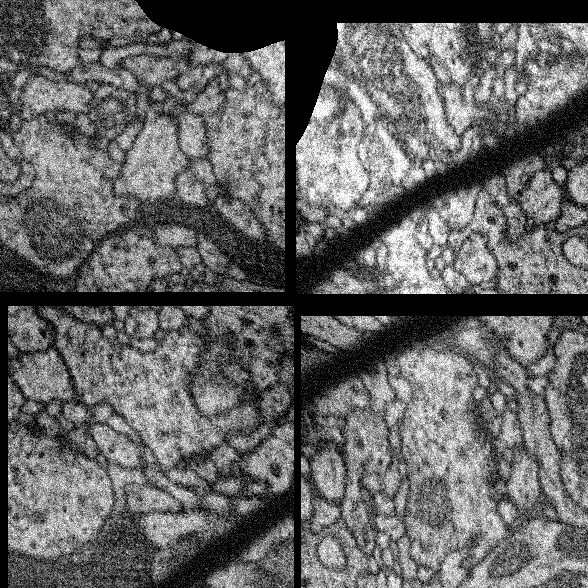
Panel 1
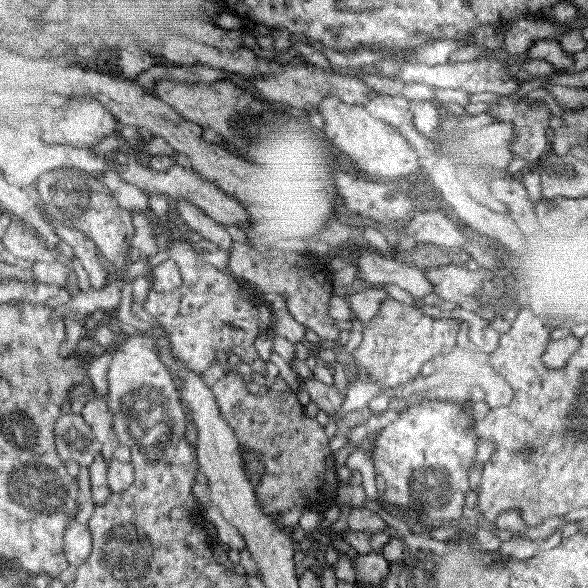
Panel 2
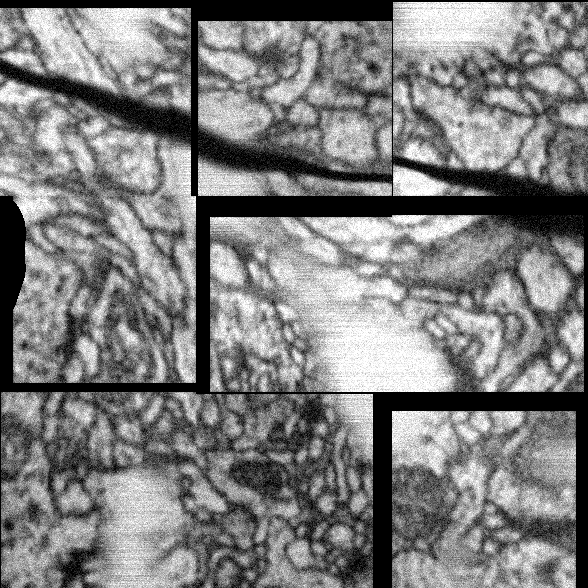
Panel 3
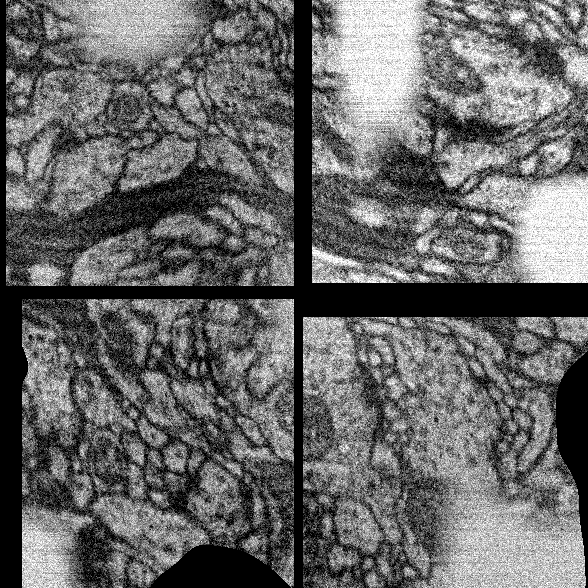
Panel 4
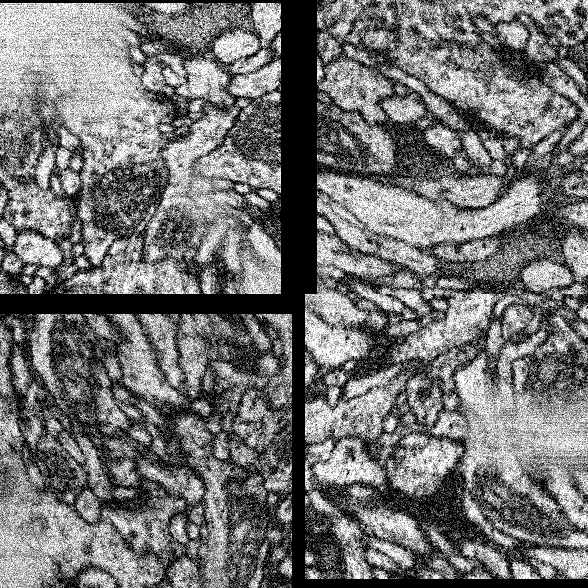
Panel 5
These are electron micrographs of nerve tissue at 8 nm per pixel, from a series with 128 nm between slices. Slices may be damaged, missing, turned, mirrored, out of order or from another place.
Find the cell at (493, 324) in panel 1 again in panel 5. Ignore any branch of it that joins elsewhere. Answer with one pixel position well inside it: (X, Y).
(585, 255)

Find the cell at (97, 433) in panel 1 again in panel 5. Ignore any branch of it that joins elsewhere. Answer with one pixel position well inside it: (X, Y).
(442, 139)

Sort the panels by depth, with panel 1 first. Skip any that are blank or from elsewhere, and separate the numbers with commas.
1, 4, 5, 3, 2

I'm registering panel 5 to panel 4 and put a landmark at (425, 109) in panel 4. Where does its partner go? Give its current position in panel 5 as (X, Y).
(442, 115)

